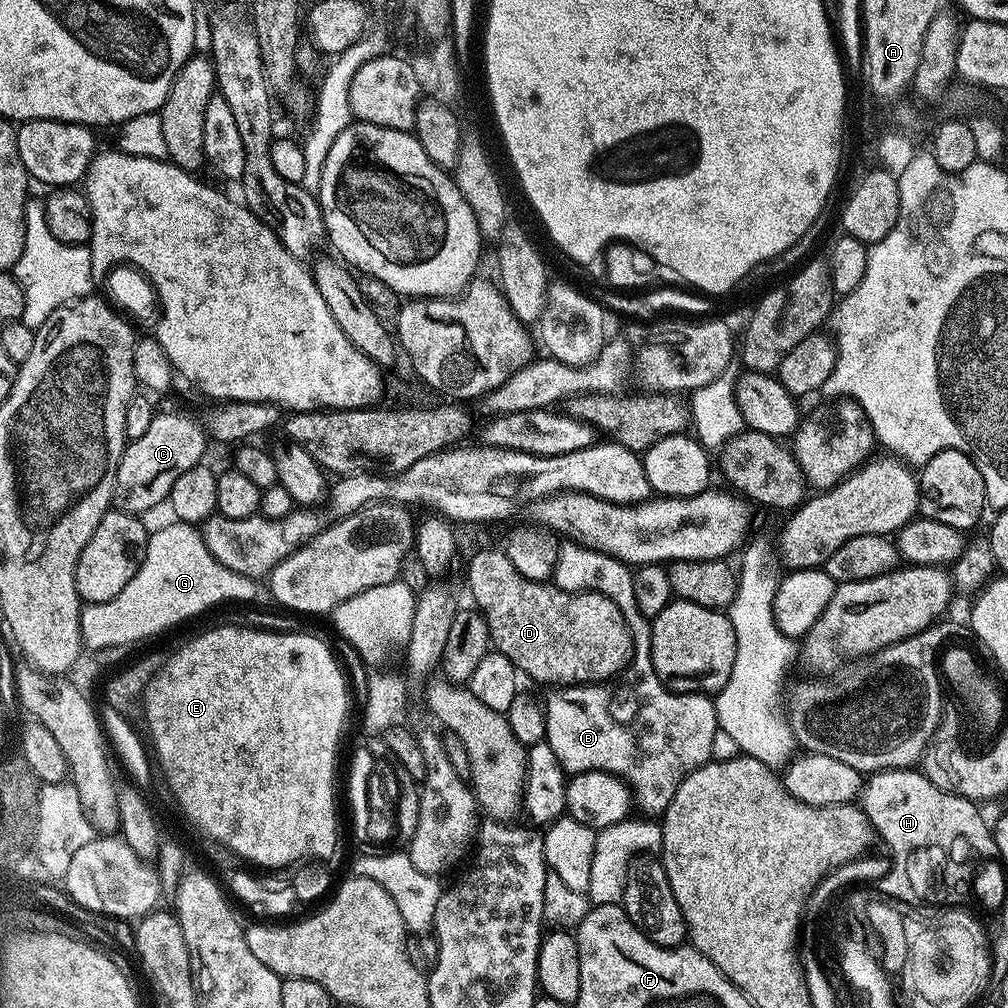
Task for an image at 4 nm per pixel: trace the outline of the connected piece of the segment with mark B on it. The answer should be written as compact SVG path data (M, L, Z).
M568 538L561 543L558 550L558 560L556 562L556 575L554 583L557 588L566 590L567 592L601 592L603 596L610 597L618 606L618 610L622 610L622 614L628 623L628 629L632 635L632 659L625 667L620 678L613 678L607 682L599 684L570 684L567 686L556 686L551 689L552 692L548 696L548 700L543 701L544 717L546 718L546 743L550 746L550 750L554 750L554 754L558 754L558 762L564 767L565 773L575 774L578 772L612 772L621 779L627 780L629 787L634 791L635 801L638 803L638 808L644 814L652 814L648 812L656 812L662 814L670 806L670 802L674 798L674 794L678 790L678 786L682 786L682 782L694 770L698 770L709 760L713 759L712 743L718 737L718 725L716 723L716 706L711 695L702 692L671 692L661 680L656 676L656 671L652 665L652 655L650 654L650 634L652 633L652 625L649 617L643 616L640 612L640 607L636 601L634 594L634 578L632 577L633 569L625 564L618 557L610 555L610 553L602 552L597 548L589 547L583 542L577 542L575 539Z

